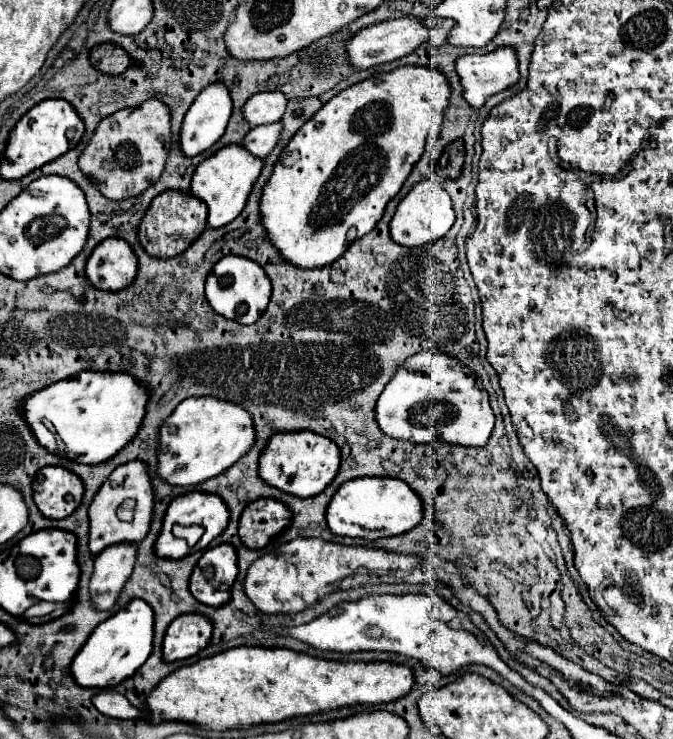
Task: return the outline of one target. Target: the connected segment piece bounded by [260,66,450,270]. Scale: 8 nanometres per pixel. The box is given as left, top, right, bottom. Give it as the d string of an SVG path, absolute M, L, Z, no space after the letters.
M404 66L358 82L326 102L290 138L262 188L262 226L282 260L302 270L324 268L348 250L350 228L356 228L356 238L368 234L382 218L386 204L400 192L412 166L420 160L426 138L440 134L448 98L450 86L442 72L426 66Z

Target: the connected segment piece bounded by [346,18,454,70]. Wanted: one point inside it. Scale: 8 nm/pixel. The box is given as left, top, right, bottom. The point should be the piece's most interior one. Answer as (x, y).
(390, 40)

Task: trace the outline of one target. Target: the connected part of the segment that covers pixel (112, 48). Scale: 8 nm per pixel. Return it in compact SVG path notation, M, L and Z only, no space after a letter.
M106 42L106 44L98 44L98 46L92 48L90 62L102 74L118 76L118 74L122 74L128 68L130 56L120 46Z

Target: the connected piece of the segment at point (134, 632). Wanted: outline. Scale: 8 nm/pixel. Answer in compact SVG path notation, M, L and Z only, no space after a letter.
M134 598L126 608L98 624L98 628L90 634L86 644L74 656L70 664L72 678L82 688L112 688L122 680L136 674L136 670L146 662L152 652L152 636L154 636L154 612L152 608Z

